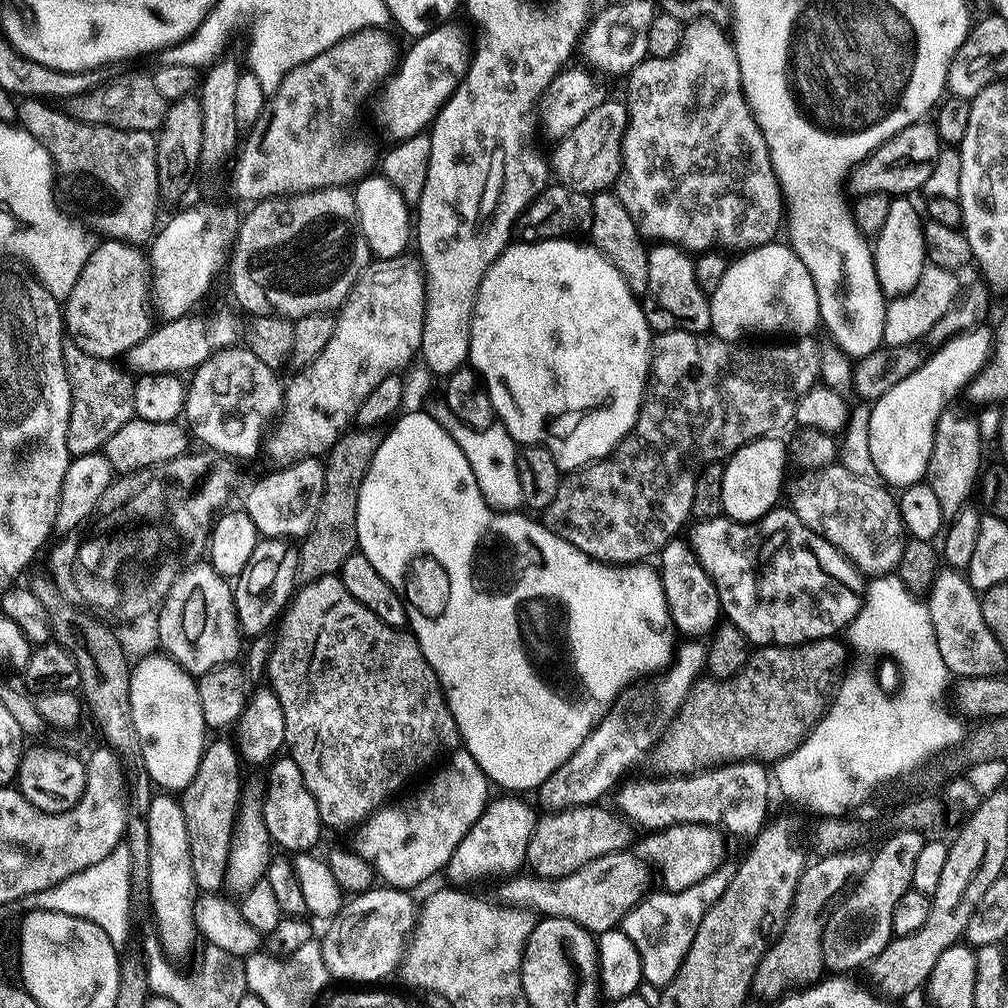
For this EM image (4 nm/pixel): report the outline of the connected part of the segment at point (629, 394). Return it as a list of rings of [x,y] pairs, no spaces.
[[[557,238],[509,243],[504,253],[492,263],[490,270],[484,275],[482,286],[478,290],[468,351],[468,364],[480,377],[484,389],[488,392],[497,421],[515,438],[517,445],[545,448],[556,459],[556,465],[564,474],[571,474],[581,468],[587,468],[590,464],[608,459],[612,451],[632,433],[648,391],[654,343],[654,333],[648,325],[643,303],[632,293],[630,286],[626,286],[622,274],[618,274],[615,266],[591,243],[575,244],[574,241],[572,238]]]

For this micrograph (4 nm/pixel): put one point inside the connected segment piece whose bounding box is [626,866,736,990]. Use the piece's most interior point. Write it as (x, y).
(663, 926)

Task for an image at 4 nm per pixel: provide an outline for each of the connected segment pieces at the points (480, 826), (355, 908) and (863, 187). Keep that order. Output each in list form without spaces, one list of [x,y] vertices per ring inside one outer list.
[[[500,795],[504,796],[498,797],[497,800],[496,797],[489,799],[487,806],[484,807],[483,814],[478,818],[478,822],[474,822],[474,826],[470,826],[466,838],[462,838],[462,842],[458,844],[458,850],[454,850],[454,854],[450,858],[446,869],[446,876],[449,876],[450,879],[480,880],[483,876],[500,876],[499,878],[504,878],[509,874],[519,873],[525,867],[528,858],[530,838],[536,829],[538,812],[535,812],[526,801],[519,800],[516,797],[519,795]]]
[[[373,886],[367,892],[353,895],[340,909],[340,915],[325,927],[329,928],[319,941],[330,976],[336,980],[356,980],[352,982],[360,986],[372,986],[377,983],[375,980],[384,980],[395,968],[399,969],[418,924],[418,904],[412,901],[412,896],[411,891],[387,886]]]
[[[917,122],[906,126],[898,134],[891,136],[884,144],[879,144],[865,160],[860,161],[850,173],[853,197],[883,192],[889,198],[903,197],[905,194],[919,193],[926,178],[930,178],[932,164],[938,158],[942,145],[935,127],[928,122]]]

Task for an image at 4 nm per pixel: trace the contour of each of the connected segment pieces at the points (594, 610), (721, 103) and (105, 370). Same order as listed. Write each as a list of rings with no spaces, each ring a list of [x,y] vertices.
[[[427,410],[407,412],[408,411],[405,411],[403,415],[387,429],[389,432],[386,433],[385,436],[383,434],[382,439],[377,446],[376,453],[373,456],[373,461],[370,462],[365,480],[362,482],[361,493],[358,494],[357,506],[358,551],[366,558],[370,558],[370,566],[374,566],[374,570],[378,570],[378,574],[382,574],[382,578],[386,578],[386,582],[390,582],[390,586],[394,586],[396,593],[404,597],[404,602],[408,605],[408,624],[410,625],[411,635],[415,636],[416,641],[420,643],[420,649],[426,658],[426,662],[430,662],[430,666],[434,670],[434,674],[442,686],[444,697],[448,700],[448,705],[450,706],[450,714],[454,714],[454,718],[458,722],[458,730],[460,731],[460,739],[463,747],[470,755],[472,755],[474,762],[478,762],[478,766],[482,766],[482,770],[493,785],[501,784],[501,786],[504,787],[501,789],[539,789],[540,784],[546,782],[546,778],[550,778],[550,774],[554,774],[554,770],[558,770],[558,766],[562,766],[566,763],[566,761],[576,753],[581,742],[584,741],[582,739],[582,734],[576,734],[578,724],[582,724],[582,722],[594,722],[597,725],[600,723],[600,719],[604,717],[606,711],[606,700],[604,704],[604,664],[632,664],[634,671],[644,672],[640,674],[656,674],[669,667],[670,661],[674,656],[674,643],[672,644],[671,634],[664,632],[667,628],[670,628],[670,617],[668,614],[668,603],[664,597],[664,587],[660,581],[660,573],[655,567],[647,568],[649,565],[644,562],[637,563],[635,566],[624,566],[620,569],[607,564],[601,564],[599,560],[591,560],[586,554],[575,551],[571,544],[564,543],[562,537],[551,535],[548,529],[542,526],[539,519],[531,520],[530,517],[523,516],[523,511],[520,510],[502,512],[495,508],[491,508],[486,502],[482,490],[478,490],[478,482],[474,478],[474,470],[470,470],[470,462],[466,462],[466,454],[462,454],[458,442],[454,442],[454,438],[437,422],[436,419],[434,419],[434,417],[431,416],[431,414],[428,413]]]
[[[707,18],[694,19],[687,25],[678,50],[670,58],[646,58],[631,72],[627,73],[628,96],[628,129],[624,135],[624,167],[622,175],[615,185],[614,191],[620,201],[634,218],[634,226],[641,236],[651,238],[654,242],[678,244],[692,254],[699,254],[717,246],[747,250],[773,243],[777,239],[776,231],[781,231],[782,221],[786,216],[786,203],[780,190],[780,183],[774,174],[774,166],[770,162],[770,150],[766,146],[766,138],[762,138],[762,130],[758,122],[746,110],[742,74],[738,68],[738,58],[733,51],[734,44],[729,33],[721,25]]]
[[[66,342],[62,346],[62,354],[72,391],[72,409],[68,423],[68,452],[72,457],[99,452],[106,442],[110,442],[110,438],[114,438],[114,434],[118,434],[118,430],[122,430],[122,426],[126,426],[136,416],[134,404],[136,380],[127,367],[121,366],[119,368],[116,365],[119,363],[112,360],[103,360],[94,354],[86,354],[86,350],[79,348],[75,342]]]

